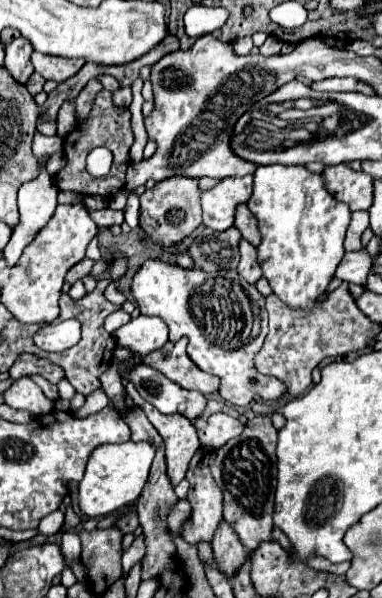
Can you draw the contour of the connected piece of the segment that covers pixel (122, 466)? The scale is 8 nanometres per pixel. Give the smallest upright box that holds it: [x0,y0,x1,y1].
[79,441,155,517]

